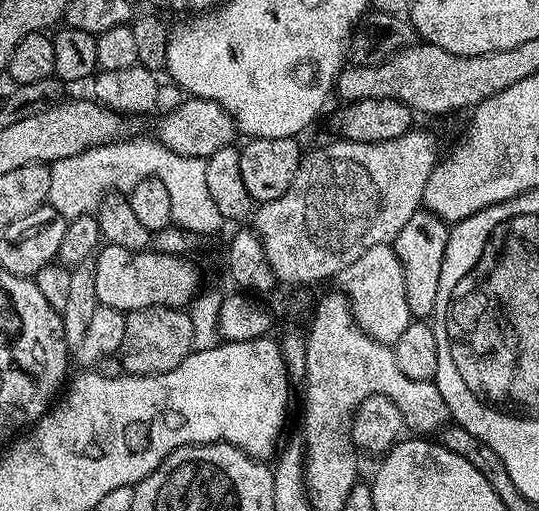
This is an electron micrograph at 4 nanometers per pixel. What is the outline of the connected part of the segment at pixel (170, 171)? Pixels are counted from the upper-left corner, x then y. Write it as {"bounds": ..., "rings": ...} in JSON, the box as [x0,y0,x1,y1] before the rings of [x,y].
{"bounds":[47,136,225,237],"rings":[[[145,136],[137,140],[120,138],[110,144],[98,144],[96,148],[87,148],[81,154],[61,158],[50,165],[49,194],[47,199],[52,208],[56,208],[70,222],[78,216],[98,213],[99,205],[111,193],[127,194],[137,182],[150,176],[165,182],[171,199],[171,219],[174,227],[193,231],[204,237],[219,232],[225,227],[221,210],[213,202],[205,179],[206,159],[202,156],[182,156],[169,150],[158,139],[149,140]]]}

